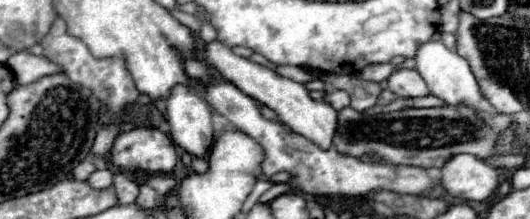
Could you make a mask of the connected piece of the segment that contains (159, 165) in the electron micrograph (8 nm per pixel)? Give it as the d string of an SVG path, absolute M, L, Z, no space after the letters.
M136 127L128 133L120 133L110 153L110 163L124 173L168 175L178 161L170 137L150 127Z

